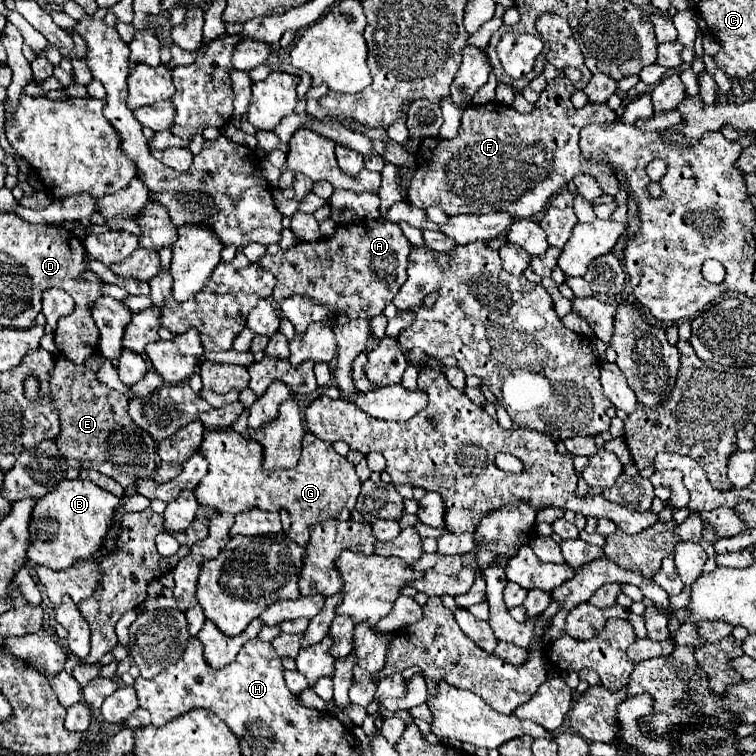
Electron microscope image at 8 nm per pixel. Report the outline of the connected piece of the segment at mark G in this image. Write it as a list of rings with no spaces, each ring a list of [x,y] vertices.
[[[234,429],[204,431],[200,453],[208,461],[208,473],[194,489],[200,505],[232,515],[252,507],[266,511],[286,509],[292,517],[292,525],[286,535],[302,547],[310,539],[310,525],[330,519],[346,521],[362,489],[362,481],[358,479],[354,465],[346,457],[338,455],[330,443],[318,441],[312,433],[306,433],[302,439],[302,455],[298,465],[286,471],[266,473],[262,469],[262,445],[254,439],[242,437]]]

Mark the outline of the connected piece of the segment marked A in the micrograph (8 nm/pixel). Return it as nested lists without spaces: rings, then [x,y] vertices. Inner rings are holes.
[[[358,221],[354,225],[338,225],[334,237],[318,241],[298,241],[288,251],[264,255],[260,265],[278,279],[274,299],[282,303],[290,295],[310,297],[316,305],[324,305],[330,315],[358,319],[364,311],[376,317],[394,299],[406,281],[408,253],[412,245],[396,223]]]

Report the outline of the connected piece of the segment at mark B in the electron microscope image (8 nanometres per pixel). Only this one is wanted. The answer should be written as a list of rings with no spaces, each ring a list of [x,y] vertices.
[[[62,479],[50,493],[36,499],[30,517],[30,543],[26,557],[34,565],[46,565],[50,569],[66,569],[78,559],[94,559],[102,547],[104,535],[110,529],[114,509],[120,505],[120,497],[100,489],[92,481]]]

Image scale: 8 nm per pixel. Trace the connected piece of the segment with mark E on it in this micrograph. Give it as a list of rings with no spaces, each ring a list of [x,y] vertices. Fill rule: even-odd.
[[[56,359],[56,365],[50,371],[50,401],[60,419],[60,435],[56,437],[56,443],[62,459],[70,467],[100,471],[122,487],[130,487],[138,479],[154,475],[158,463],[154,439],[130,421],[126,413],[128,399],[98,383],[94,371],[66,359]]]

